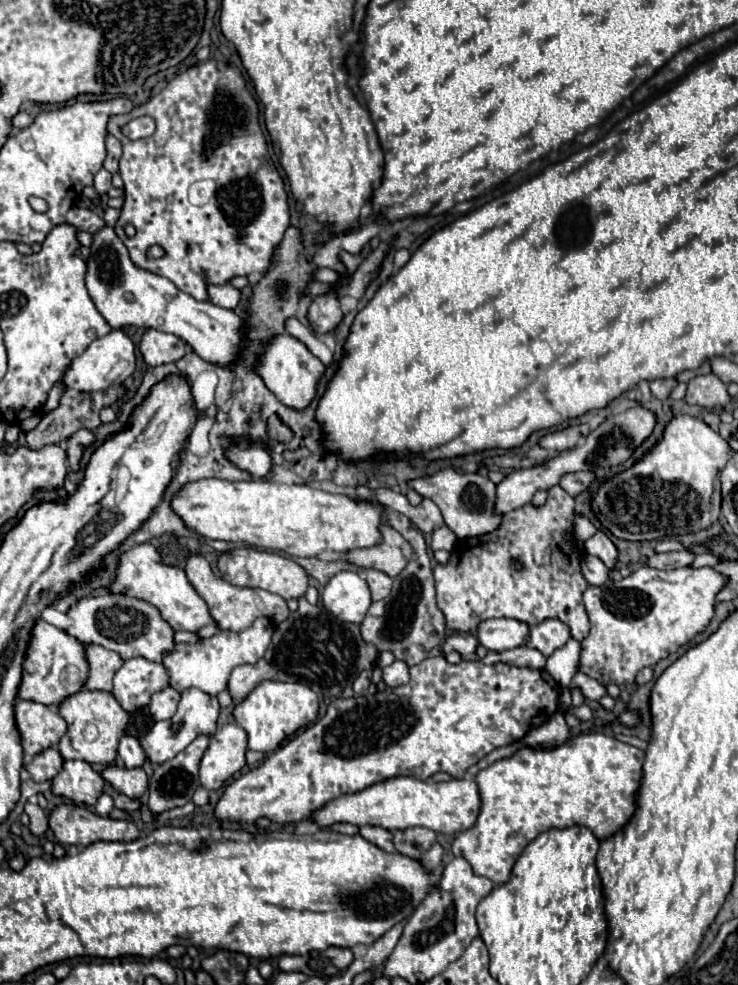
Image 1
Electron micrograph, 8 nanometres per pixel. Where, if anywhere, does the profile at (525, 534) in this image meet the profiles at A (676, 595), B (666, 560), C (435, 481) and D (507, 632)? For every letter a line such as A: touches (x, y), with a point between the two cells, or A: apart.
A: touches (585, 612)
B: apart
C: touches (483, 534)
D: touches (502, 617)

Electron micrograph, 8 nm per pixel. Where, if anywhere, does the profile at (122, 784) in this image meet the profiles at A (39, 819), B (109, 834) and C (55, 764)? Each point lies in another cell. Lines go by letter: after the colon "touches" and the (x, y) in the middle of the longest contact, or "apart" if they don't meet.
A: apart
B: apart
C: apart

